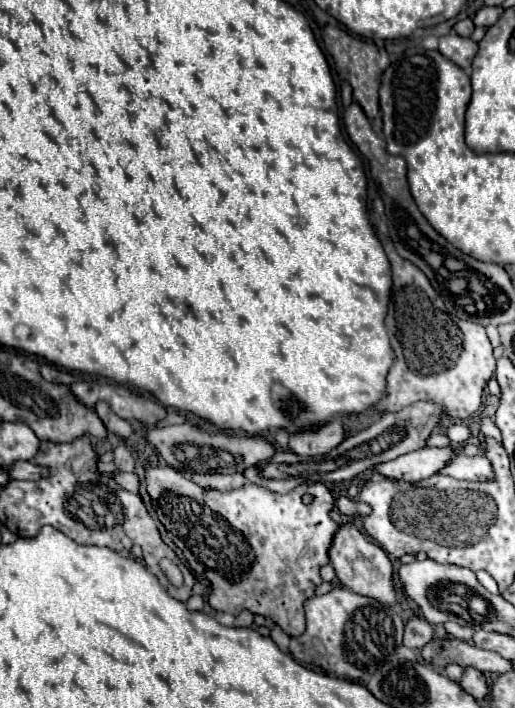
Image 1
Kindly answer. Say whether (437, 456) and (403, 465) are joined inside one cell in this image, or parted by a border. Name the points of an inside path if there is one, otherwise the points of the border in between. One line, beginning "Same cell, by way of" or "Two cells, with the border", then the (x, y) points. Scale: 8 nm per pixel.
Same cell, by way of (420, 466)

